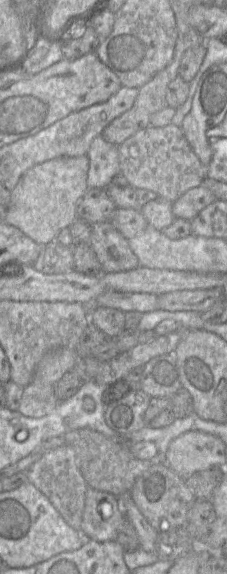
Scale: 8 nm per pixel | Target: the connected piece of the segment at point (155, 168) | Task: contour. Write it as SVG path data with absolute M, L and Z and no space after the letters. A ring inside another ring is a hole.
M173 124L165 127L148 126L136 132L118 146L118 154L121 173L130 186L152 191L170 202L202 185L207 178L206 166L192 150L182 128Z

